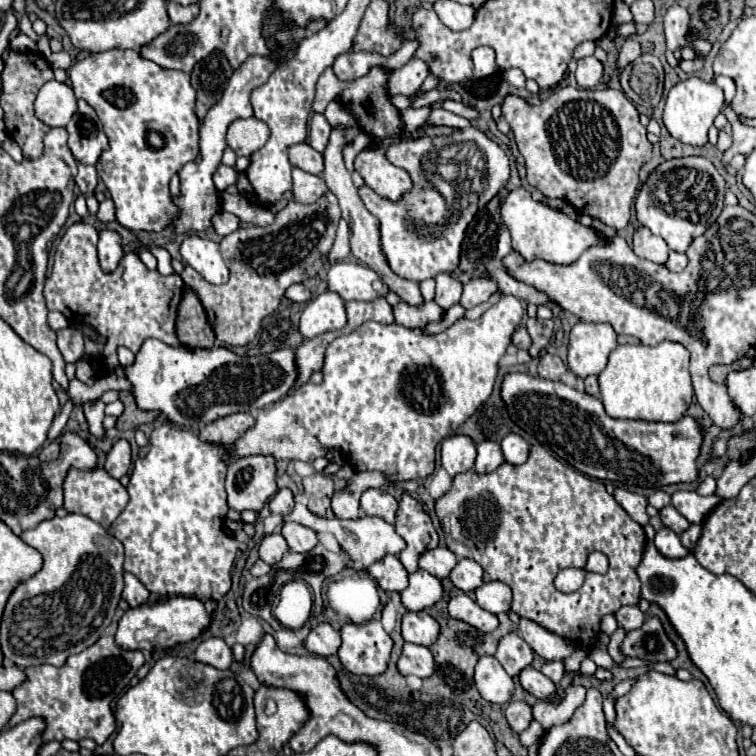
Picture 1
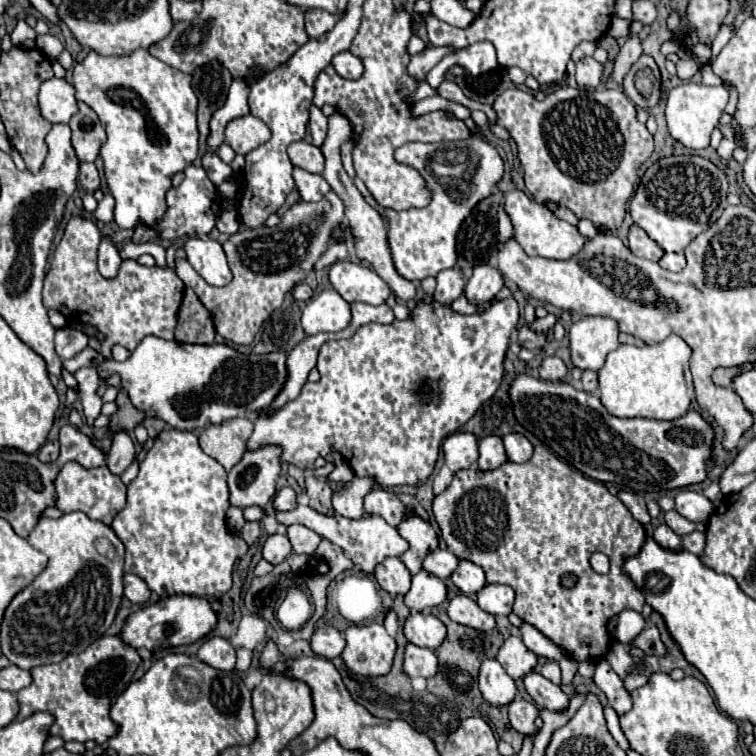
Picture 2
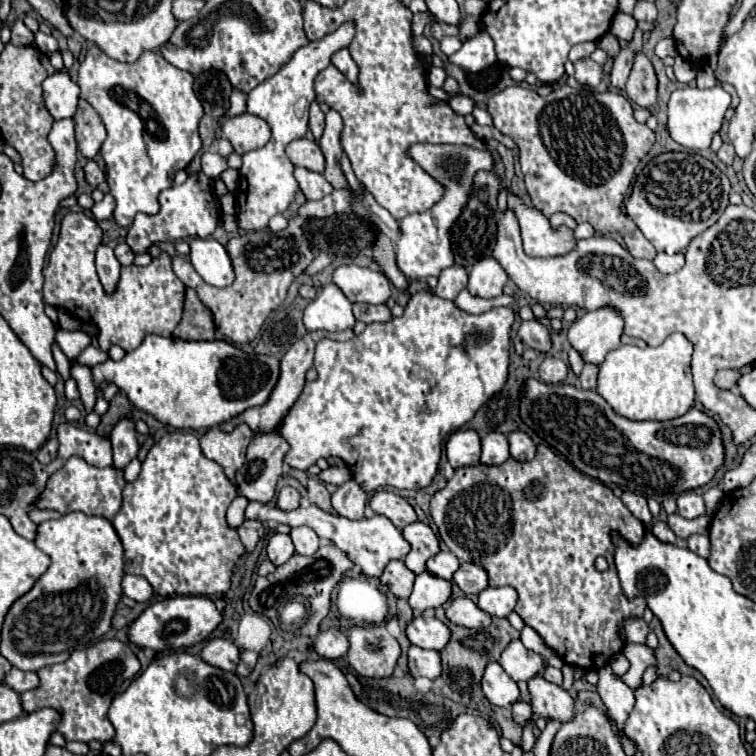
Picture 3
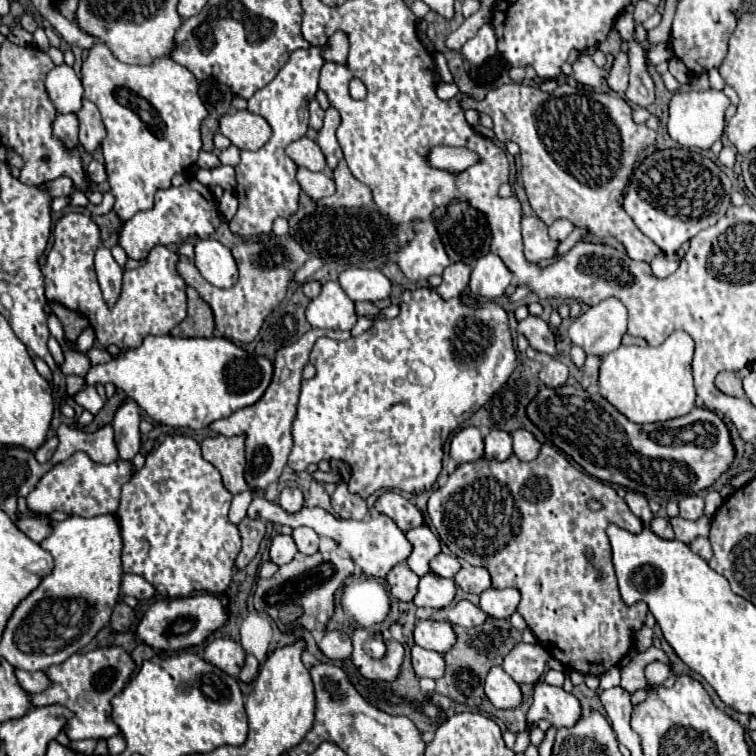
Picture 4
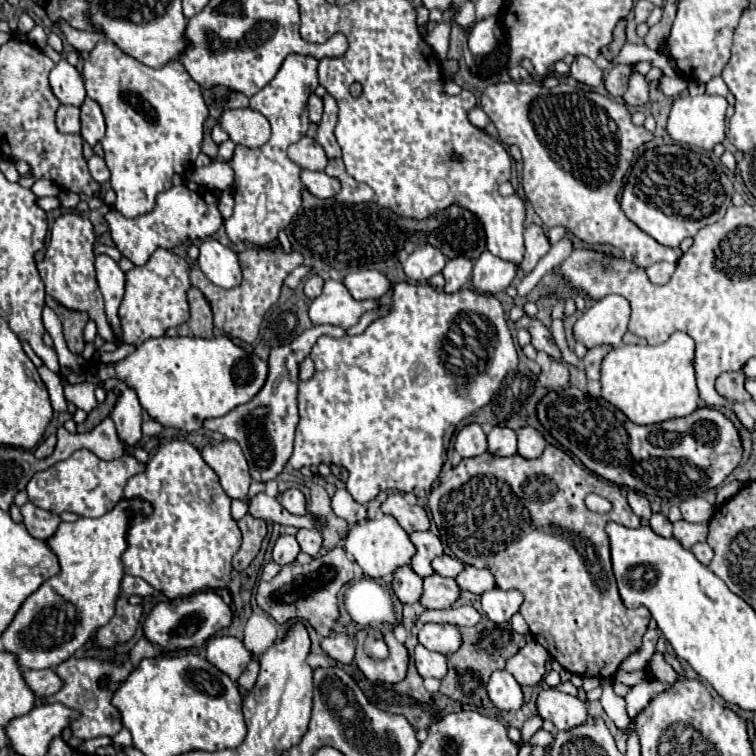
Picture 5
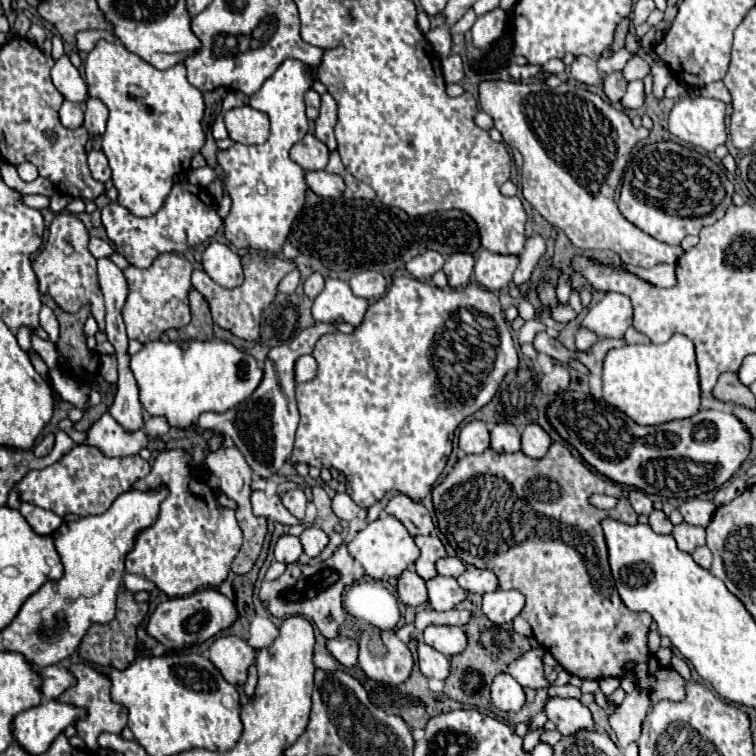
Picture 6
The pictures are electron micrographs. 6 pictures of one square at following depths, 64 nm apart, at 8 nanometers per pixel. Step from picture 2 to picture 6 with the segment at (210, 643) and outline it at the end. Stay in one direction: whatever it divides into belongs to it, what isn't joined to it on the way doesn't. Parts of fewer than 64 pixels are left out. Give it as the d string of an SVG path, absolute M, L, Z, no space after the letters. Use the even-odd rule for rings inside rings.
M222 636L210 646L210 660L232 686L244 686L248 668L256 660L256 650L238 636Z

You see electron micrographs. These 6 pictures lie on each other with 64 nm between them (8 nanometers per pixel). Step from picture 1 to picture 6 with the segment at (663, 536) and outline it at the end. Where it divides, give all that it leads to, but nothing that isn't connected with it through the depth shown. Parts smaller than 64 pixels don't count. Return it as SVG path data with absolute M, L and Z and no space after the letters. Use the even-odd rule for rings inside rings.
M654 510L654 512L648 516L648 524L650 524L652 530L658 532L658 534L670 534L672 528L674 528L662 510Z

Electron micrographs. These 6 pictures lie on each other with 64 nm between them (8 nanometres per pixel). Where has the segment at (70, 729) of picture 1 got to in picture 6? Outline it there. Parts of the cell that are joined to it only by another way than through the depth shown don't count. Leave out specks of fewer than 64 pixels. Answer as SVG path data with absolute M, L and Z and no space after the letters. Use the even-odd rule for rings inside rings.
M78 662L78 664L72 664L70 670L74 672L76 676L76 686L74 688L68 688L58 700L60 702L66 702L66 704L76 704L76 706L86 706L88 708L88 716L84 720L78 720L76 722L76 728L78 728L78 736L86 742L86 746L94 746L96 738L102 734L102 732L112 732L112 734L120 734L124 730L124 726L128 724L128 710L124 710L124 706L112 702L110 698L110 680L106 674L102 674L100 670L92 668L90 664L86 662Z

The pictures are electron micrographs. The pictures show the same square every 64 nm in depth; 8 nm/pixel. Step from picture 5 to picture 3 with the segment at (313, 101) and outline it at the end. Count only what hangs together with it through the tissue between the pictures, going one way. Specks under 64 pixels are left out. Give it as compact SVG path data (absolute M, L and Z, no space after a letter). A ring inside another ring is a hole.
M318 102L310 104L310 130L316 140L322 136L322 130L324 130L324 112L320 110Z

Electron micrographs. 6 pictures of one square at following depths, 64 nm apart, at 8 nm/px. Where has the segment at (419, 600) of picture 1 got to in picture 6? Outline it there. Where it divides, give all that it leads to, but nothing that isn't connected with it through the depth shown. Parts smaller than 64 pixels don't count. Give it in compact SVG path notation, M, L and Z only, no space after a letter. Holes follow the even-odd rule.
M436 576L428 580L426 588L428 588L428 604L434 610L452 610L468 596L466 590L460 590L456 578L446 578L446 576Z

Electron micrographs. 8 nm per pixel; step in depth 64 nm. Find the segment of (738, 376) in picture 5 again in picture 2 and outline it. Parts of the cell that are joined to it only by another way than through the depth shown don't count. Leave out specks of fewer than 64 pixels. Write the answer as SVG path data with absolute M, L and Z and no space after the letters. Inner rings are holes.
M716 368L712 374L714 384L730 388L732 386L732 378L736 378L736 374L740 374L740 368Z

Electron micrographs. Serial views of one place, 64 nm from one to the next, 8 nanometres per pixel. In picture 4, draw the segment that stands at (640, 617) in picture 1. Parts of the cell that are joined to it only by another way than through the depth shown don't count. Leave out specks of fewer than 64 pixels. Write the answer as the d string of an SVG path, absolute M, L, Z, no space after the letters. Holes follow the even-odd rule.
M642 626L642 630L636 632L636 636L634 636L636 652L646 652L652 646L652 642L654 642L654 632L648 626Z

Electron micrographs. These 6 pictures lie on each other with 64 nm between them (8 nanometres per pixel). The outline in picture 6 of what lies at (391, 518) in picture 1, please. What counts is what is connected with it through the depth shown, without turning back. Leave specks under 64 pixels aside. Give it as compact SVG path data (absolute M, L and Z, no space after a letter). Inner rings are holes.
M396 494L388 502L386 512L396 516L408 528L412 536L424 536L424 534L434 532L434 522L432 522L430 512L420 502L414 502L406 494Z

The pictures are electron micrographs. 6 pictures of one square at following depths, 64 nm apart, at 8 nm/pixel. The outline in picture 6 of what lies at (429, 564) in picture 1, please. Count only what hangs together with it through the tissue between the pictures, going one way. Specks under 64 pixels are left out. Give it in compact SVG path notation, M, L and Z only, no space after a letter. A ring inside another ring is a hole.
M446 556L446 558L440 558L440 560L436 562L436 570L438 570L440 576L458 578L458 576L466 570L466 566L462 564L460 558L450 558L450 556Z

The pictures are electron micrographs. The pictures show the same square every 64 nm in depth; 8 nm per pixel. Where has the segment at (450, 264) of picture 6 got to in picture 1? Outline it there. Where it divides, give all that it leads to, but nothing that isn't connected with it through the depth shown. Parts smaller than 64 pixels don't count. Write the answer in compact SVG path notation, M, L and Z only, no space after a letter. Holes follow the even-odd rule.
M448 272L438 274L434 280L436 280L436 298L434 298L434 302L440 308L448 310L452 304L456 304L460 300L462 284L456 278L452 278L452 274L448 274Z

